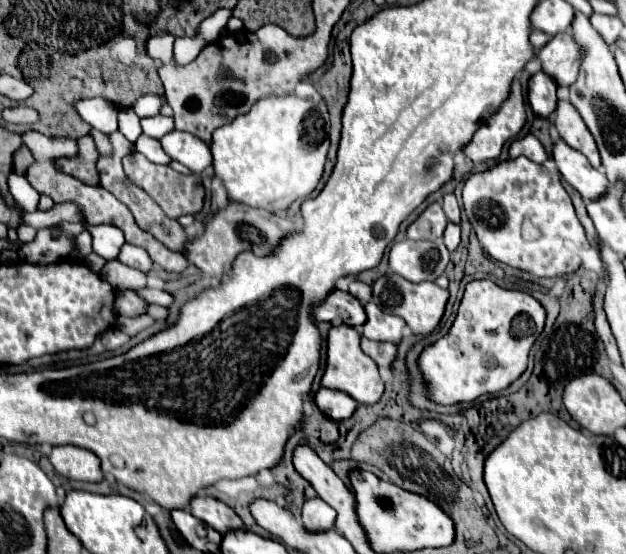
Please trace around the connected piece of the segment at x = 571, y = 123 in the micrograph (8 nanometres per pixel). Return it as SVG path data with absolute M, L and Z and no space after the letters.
M558 87L557 90L556 111L552 113L552 121L560 133L560 137L576 151L584 153L588 157L588 161L592 163L592 167L600 167L600 155L598 155L598 147L596 141L592 137L592 133L588 131L586 123L580 119L580 113L576 111L576 107L572 107L572 103L568 101L569 89L566 87Z

